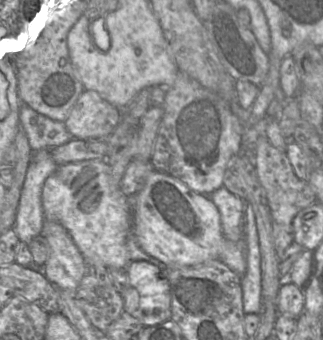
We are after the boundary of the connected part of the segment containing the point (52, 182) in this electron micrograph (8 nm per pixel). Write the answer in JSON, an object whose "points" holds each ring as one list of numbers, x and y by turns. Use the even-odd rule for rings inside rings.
{"points":[[83,160,59,165,44,182,45,220,60,223,70,234,86,263,126,269,131,262,126,245,130,208,105,160]]}

